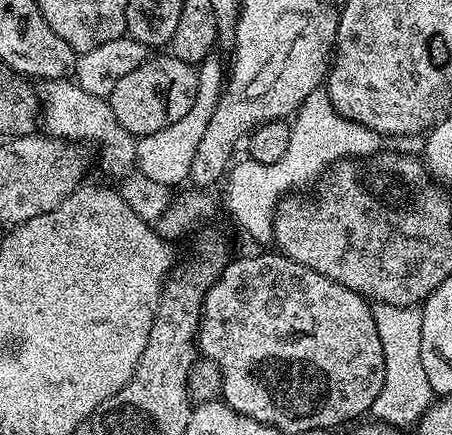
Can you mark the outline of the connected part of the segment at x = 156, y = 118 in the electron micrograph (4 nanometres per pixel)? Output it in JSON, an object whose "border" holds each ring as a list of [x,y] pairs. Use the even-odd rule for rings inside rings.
{"border":[[[171,53],[153,54],[138,69],[126,73],[118,85],[107,95],[110,109],[114,109],[114,117],[122,129],[134,136],[158,133],[158,129],[166,129],[166,125],[174,125],[194,105],[194,97],[198,93],[197,68],[193,64],[175,59]]]}

